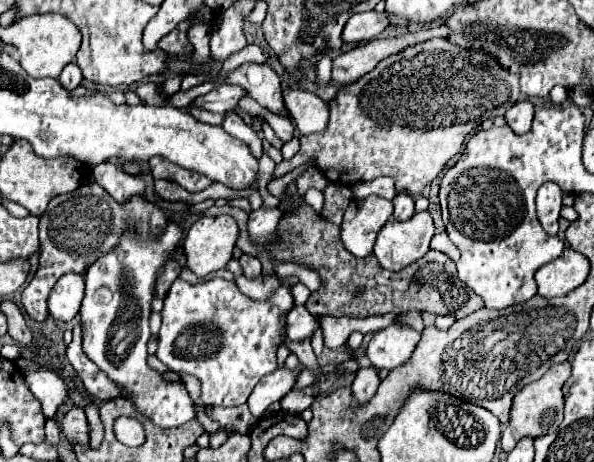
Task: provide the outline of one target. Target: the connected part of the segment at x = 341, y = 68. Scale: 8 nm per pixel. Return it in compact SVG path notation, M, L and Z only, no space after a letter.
M441 24L441 26L423 28L417 32L407 32L397 38L381 38L381 40L371 40L371 42L359 44L357 48L347 50L333 60L333 74L331 74L333 82L337 88L353 84L363 74L371 72L383 58L389 58L413 44L421 44L431 38L445 38L447 32L449 30Z

